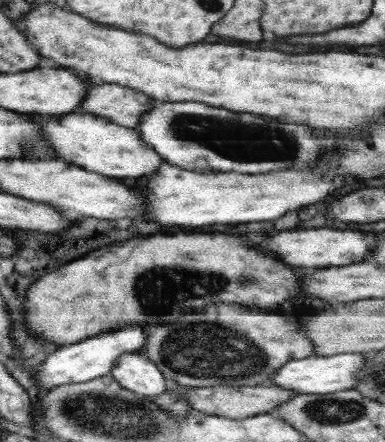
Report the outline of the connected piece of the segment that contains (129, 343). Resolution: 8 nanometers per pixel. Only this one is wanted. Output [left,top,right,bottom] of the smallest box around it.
[35,326,150,389]

